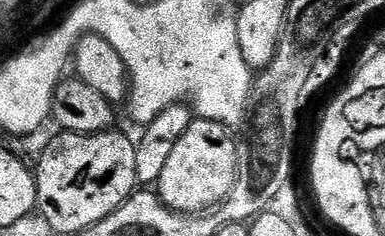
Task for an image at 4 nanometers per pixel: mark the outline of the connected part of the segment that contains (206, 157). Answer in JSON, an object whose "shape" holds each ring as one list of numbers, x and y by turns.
{"shape":[[192,119,189,130,181,134,181,142,173,146,165,170,157,185,159,197,175,211,200,212,211,208,231,193,235,171,239,169,237,140,232,129,212,120]]}

